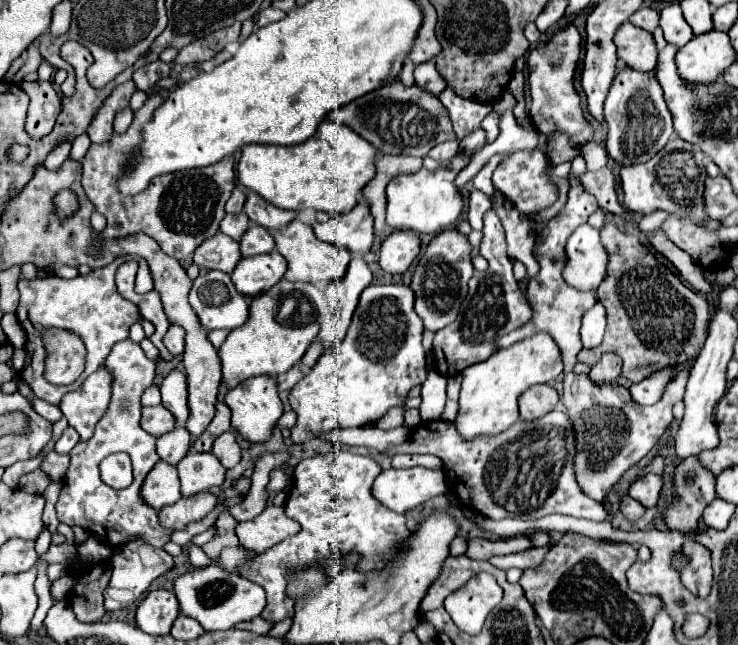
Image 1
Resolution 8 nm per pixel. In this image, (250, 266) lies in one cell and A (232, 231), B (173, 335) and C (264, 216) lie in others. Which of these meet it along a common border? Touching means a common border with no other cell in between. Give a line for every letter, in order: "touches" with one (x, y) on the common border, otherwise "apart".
A: apart
B: apart
C: apart

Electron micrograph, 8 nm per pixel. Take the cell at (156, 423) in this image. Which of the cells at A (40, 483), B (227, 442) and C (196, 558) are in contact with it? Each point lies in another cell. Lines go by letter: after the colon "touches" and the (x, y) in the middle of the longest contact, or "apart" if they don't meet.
A: apart
B: apart
C: apart

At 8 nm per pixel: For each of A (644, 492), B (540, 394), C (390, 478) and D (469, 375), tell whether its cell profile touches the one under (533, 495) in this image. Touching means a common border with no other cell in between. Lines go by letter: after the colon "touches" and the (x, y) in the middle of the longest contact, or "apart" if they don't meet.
A: apart
B: touches (537, 418)
C: touches (445, 478)
D: touches (483, 435)

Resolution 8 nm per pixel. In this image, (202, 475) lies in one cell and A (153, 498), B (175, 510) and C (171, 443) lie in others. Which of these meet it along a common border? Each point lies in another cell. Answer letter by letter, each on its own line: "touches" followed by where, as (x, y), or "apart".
A: touches (179, 480)
B: touches (195, 494)
C: touches (183, 457)

